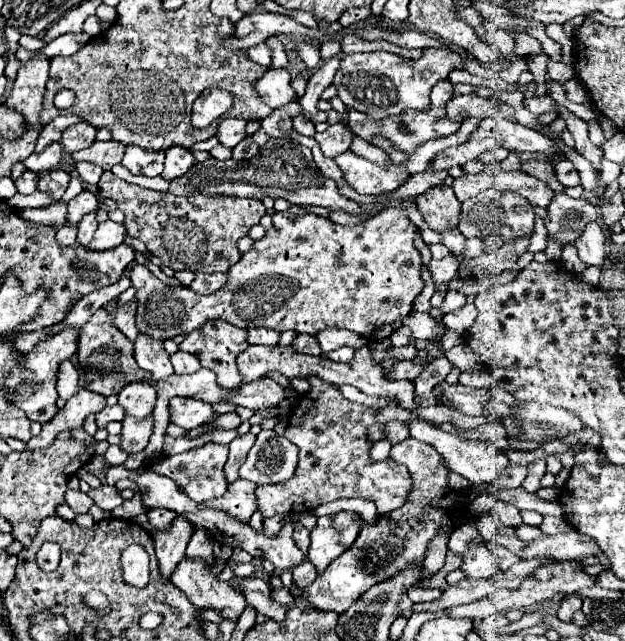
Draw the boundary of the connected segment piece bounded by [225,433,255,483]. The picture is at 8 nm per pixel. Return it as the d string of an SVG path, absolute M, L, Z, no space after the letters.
M247 433L247 435L235 437L235 439L229 443L231 453L229 453L229 459L227 459L227 463L225 463L225 479L227 479L227 483L233 483L233 481L239 479L237 471L239 471L239 467L243 465L243 459L245 459L245 455L249 453L249 447L253 445L253 441L255 441L255 435L253 435L253 433Z

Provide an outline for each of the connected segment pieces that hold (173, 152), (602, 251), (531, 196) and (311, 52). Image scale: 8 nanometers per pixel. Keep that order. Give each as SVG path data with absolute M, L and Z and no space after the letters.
M173 145L165 151L165 169L163 169L161 177L167 181L173 181L175 177L185 175L193 163L195 163L195 157L189 149L185 149L181 145Z
M591 221L587 223L583 235L579 239L575 239L575 247L579 249L579 259L587 265L603 265L605 257L607 257L607 235L603 233L603 229Z
M509 171L509 173L499 175L495 179L495 187L513 191L513 193L525 197L531 205L539 205L543 209L549 207L551 195L553 195L553 191L543 181L539 181L537 177L533 177L525 171Z
M301 45L299 47L299 57L303 59L303 63L309 67L309 69L315 69L319 65L319 47L317 45Z

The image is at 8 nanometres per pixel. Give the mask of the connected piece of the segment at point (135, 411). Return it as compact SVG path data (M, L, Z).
M135 381L125 385L117 397L119 397L119 405L125 409L127 415L147 417L153 411L157 391L149 381Z

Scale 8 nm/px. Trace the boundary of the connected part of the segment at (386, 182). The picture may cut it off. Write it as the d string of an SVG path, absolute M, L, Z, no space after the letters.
M351 149L335 157L335 163L343 169L347 183L361 195L379 195L401 187L411 173L405 165L395 165L389 161L387 167L381 167L369 159L355 155Z

